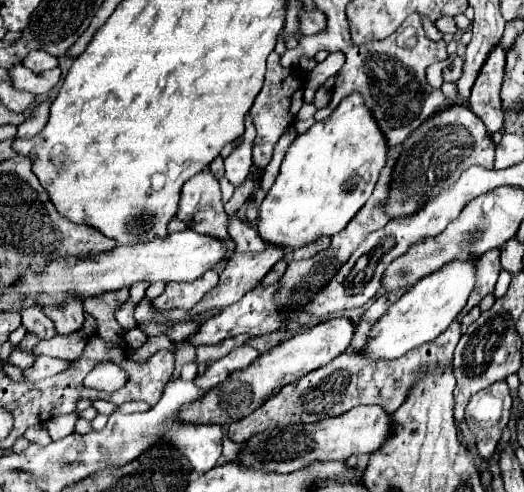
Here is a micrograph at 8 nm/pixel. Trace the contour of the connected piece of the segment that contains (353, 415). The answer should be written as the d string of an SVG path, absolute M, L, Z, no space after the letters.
M358 406L348 410L342 416L326 418L316 424L290 424L286 428L266 430L254 434L246 440L246 446L240 448L236 464L246 468L264 470L264 472L294 472L310 466L312 462L326 462L326 460L348 460L350 456L358 454L372 454L376 452L392 432L390 416L378 406Z

